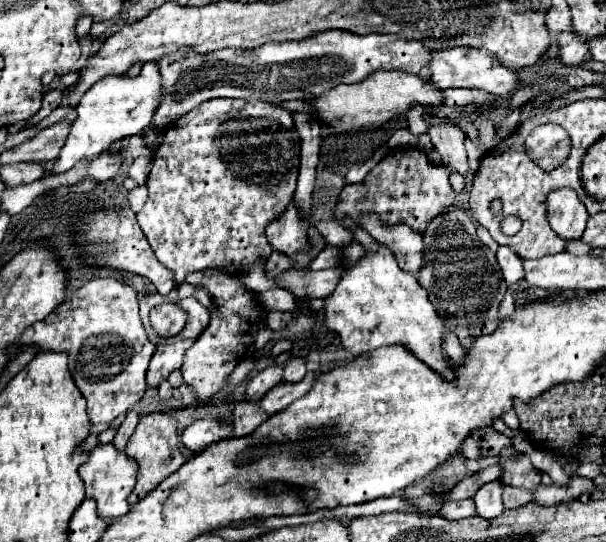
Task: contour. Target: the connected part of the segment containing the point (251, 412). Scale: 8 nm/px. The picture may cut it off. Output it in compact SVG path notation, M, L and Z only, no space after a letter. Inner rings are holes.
M230 402L230 410L234 412L234 436L238 438L250 434L254 428L258 428L264 420L270 418L266 412L262 412L262 420L260 420L260 406L256 404Z

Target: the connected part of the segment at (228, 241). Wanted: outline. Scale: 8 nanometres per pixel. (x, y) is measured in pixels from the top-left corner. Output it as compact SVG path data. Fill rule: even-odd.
M232 98L208 100L200 108L188 112L188 116L182 116L180 120L176 120L176 124L172 124L166 130L164 142L156 148L154 158L152 158L152 170L150 170L150 176L148 176L148 182L146 182L148 200L146 200L144 208L136 214L136 220L142 228L142 232L146 234L156 258L160 262L164 262L164 266L174 270L176 284L180 284L186 274L198 272L198 270L208 270L208 268L210 270L222 270L222 272L228 272L228 274L240 274L242 270L252 266L256 260L268 260L270 258L272 246L266 240L266 226L270 222L278 220L282 216L282 212L288 208L288 204L292 202L292 196L294 196L294 190L296 190L298 168L300 168L300 136L294 128L292 112L278 108L274 104L260 102L260 100L232 100Z

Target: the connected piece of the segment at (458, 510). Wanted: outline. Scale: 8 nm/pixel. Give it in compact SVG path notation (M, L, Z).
M473 498L451 502L441 508L441 515L450 520L459 520L477 515Z

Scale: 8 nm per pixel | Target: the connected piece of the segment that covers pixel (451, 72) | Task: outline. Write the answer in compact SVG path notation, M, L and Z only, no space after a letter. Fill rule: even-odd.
M460 46L460 48L452 48L452 50L440 50L440 52L436 52L436 60L432 60L432 64L428 64L428 68L432 70L430 80L436 82L438 88L442 88L442 90L478 88L478 90L486 90L496 96L504 96L504 94L510 94L520 88L520 80L514 70L502 66L496 56L492 56L486 50L478 50L478 48Z

